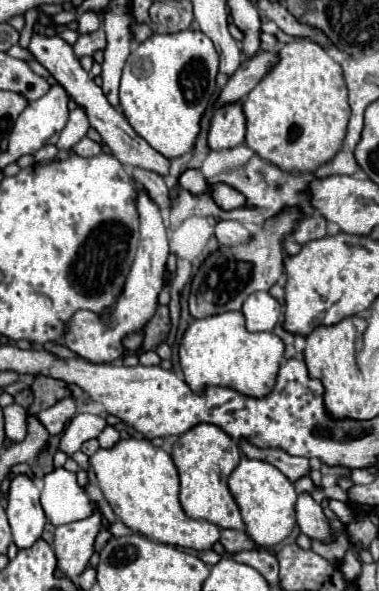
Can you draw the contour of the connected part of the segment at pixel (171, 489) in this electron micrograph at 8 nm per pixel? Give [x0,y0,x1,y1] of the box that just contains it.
[89,439,219,551]

